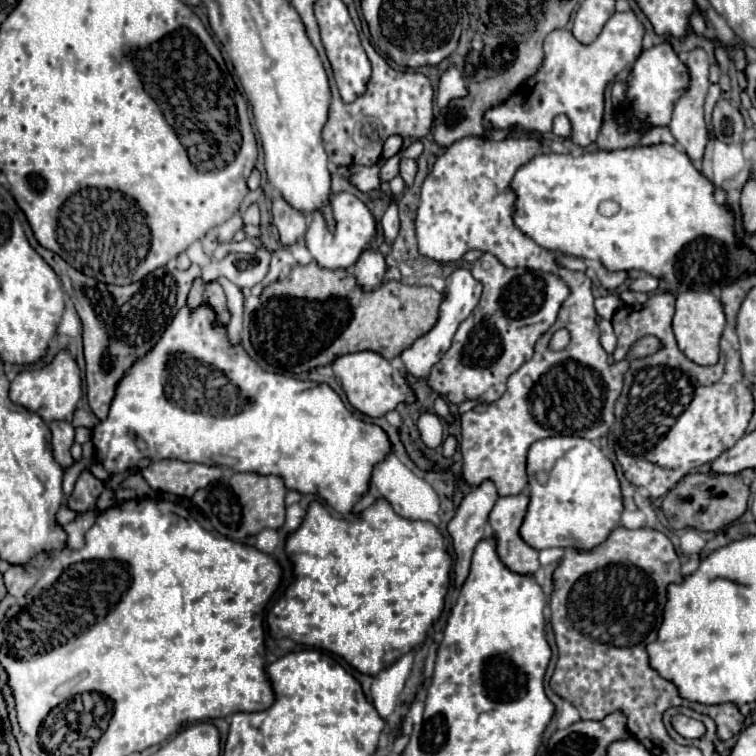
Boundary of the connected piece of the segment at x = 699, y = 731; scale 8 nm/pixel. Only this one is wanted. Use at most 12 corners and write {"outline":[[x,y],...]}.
{"outline":[[680,715],[676,733],[700,739],[706,727],[696,719]]}

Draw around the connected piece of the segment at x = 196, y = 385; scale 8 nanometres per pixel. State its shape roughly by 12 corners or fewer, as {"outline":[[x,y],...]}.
{"outline":[[184,305],[92,429],[350,513],[388,435]]}

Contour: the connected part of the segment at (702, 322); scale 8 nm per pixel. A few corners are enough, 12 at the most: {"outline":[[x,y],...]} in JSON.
{"outline":[[710,291],[676,297],[672,329],[698,365],[718,361],[724,311]]}

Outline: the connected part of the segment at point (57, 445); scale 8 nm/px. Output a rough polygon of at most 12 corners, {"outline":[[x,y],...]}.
{"outline":[[50,421],[52,455],[62,467],[72,465],[74,427]]}

